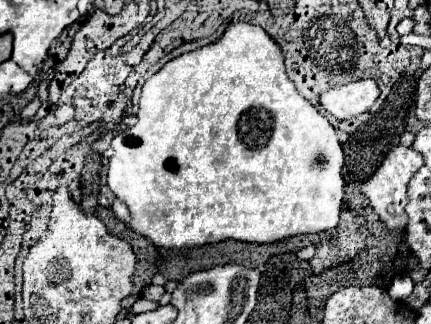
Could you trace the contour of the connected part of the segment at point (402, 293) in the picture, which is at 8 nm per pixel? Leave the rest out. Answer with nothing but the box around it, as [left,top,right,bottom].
[388,274,414,302]

